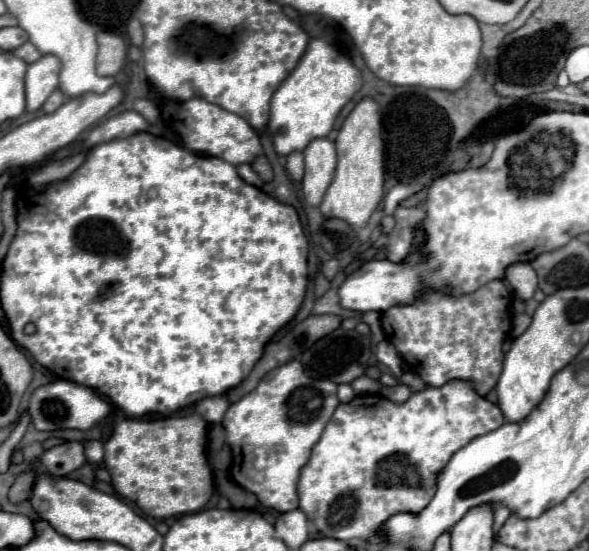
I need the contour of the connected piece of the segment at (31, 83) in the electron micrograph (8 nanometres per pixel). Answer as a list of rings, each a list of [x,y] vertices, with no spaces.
[[[42,55],[38,61],[28,65],[26,71],[26,109],[36,111],[58,87],[60,61],[54,55]]]

